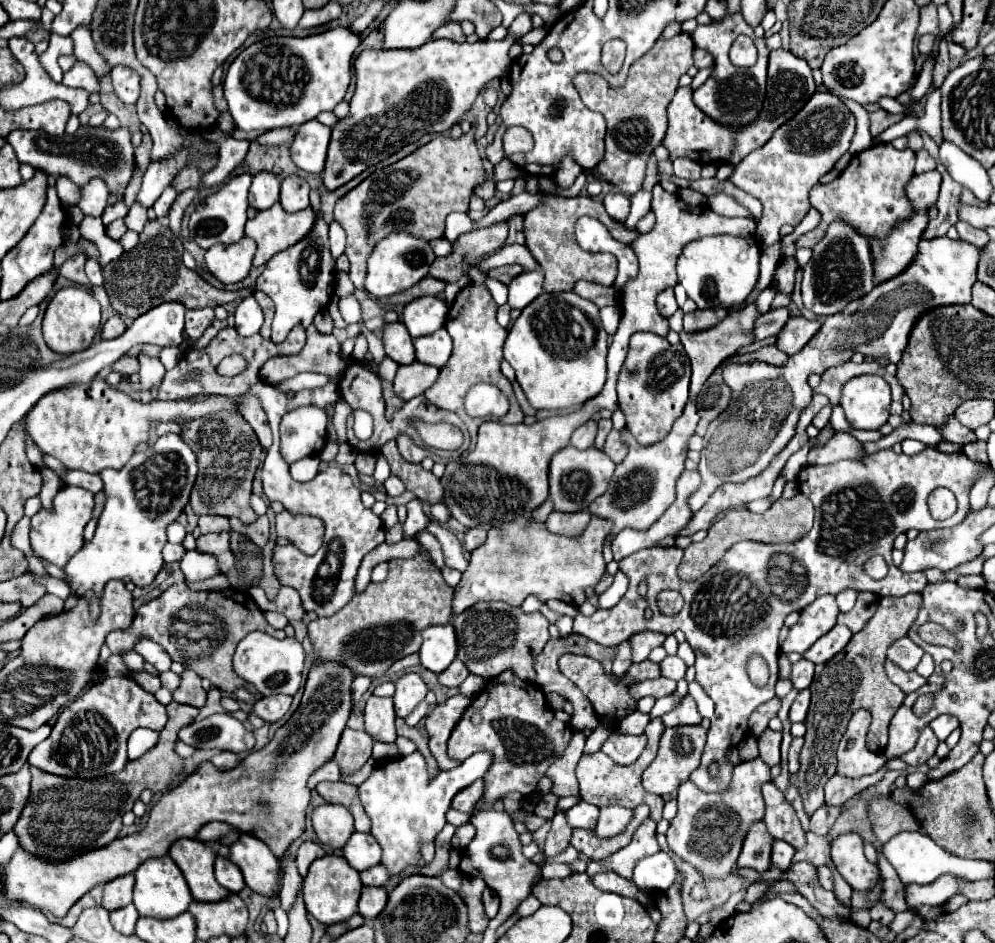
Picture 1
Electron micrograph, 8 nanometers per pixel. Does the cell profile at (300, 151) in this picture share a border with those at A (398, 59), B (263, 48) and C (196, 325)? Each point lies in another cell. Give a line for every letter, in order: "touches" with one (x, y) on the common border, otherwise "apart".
A: touches (327, 150)
B: touches (305, 122)
C: apart

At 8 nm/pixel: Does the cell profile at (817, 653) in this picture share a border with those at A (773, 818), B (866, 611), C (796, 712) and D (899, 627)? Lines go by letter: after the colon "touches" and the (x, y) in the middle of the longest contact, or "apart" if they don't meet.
A: apart
B: touches (846, 626)
C: apart
D: touches (838, 653)

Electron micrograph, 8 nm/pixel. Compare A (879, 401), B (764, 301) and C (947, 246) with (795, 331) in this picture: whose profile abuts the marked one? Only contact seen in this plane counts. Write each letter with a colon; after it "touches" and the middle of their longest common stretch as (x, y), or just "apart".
A: apart
B: apart
C: touches (807, 342)

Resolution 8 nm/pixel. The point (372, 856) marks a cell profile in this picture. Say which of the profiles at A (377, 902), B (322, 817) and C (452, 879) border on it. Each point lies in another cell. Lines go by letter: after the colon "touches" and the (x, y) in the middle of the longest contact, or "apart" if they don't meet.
A: apart
B: touches (347, 840)
C: apart

